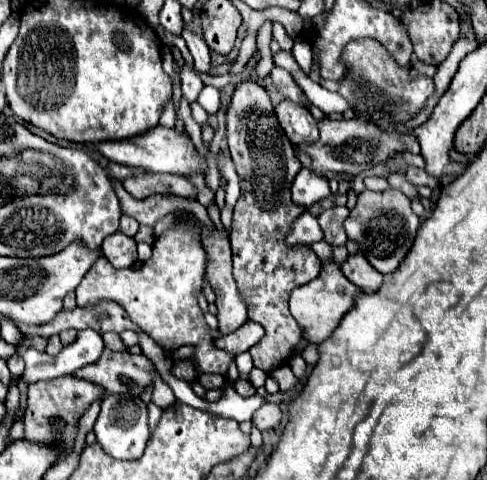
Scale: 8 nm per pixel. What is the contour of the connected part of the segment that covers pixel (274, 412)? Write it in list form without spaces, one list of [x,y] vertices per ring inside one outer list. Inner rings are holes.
[[[262,404],[254,416],[252,416],[252,422],[262,430],[274,430],[280,426],[280,420],[282,420],[282,410],[280,410],[280,404]]]

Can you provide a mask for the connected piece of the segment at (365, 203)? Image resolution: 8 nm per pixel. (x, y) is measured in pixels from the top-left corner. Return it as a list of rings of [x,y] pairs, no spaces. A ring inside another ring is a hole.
[[[388,188],[384,192],[360,192],[356,206],[350,210],[350,216],[344,222],[348,238],[358,244],[358,250],[364,254],[364,258],[382,274],[390,274],[400,266],[416,238],[418,228],[420,218],[412,212],[410,198],[394,188]]]

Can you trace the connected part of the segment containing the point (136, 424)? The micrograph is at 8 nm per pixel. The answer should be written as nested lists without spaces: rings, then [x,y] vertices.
[[[106,394],[102,400],[100,416],[94,424],[94,432],[102,448],[118,460],[136,460],[144,454],[146,442],[150,438],[148,428],[148,406],[142,402],[142,398],[124,396],[124,394]]]

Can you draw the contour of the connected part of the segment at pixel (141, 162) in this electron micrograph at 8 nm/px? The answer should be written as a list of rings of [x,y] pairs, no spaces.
[[[156,126],[156,128],[148,130],[146,134],[140,134],[140,136],[128,138],[128,140],[98,142],[96,148],[110,162],[138,166],[148,172],[170,172],[170,174],[188,176],[192,172],[200,172],[200,168],[202,168],[202,158],[196,154],[194,144],[188,138],[188,134],[176,134],[174,128],[164,128],[164,126]]]

